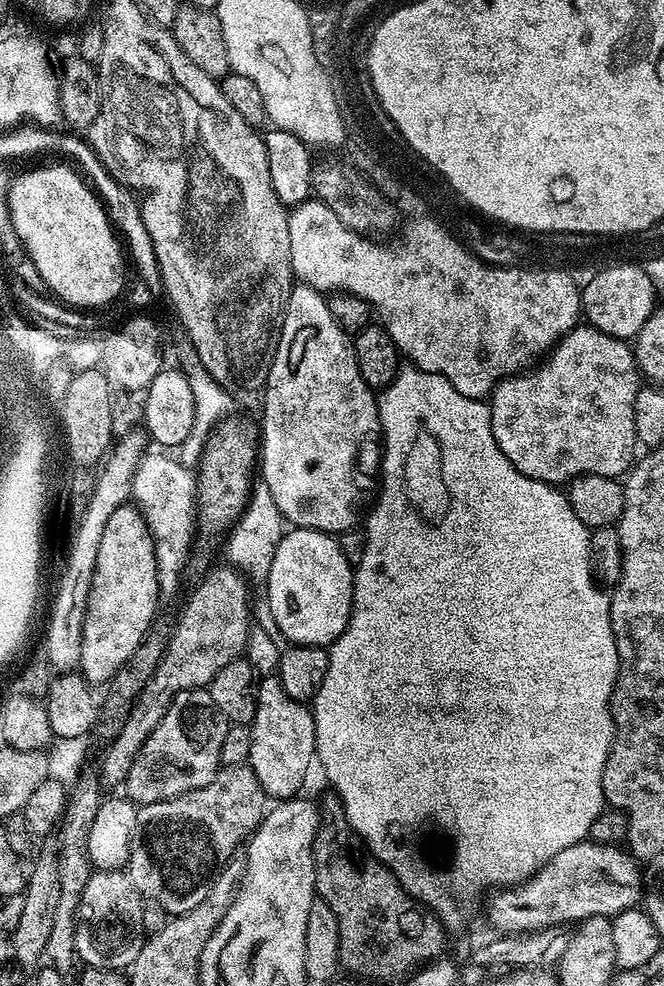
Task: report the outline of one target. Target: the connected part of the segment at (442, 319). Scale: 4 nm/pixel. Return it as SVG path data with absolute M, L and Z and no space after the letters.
M306 199L292 211L296 216L289 211L288 229L293 277L321 294L362 298L374 309L397 349L412 359L409 361L419 362L423 372L437 372L446 377L458 391L466 394L466 398L484 400L504 377L515 376L535 365L581 323L582 288L579 283L569 283L569 279L555 272L524 274L480 268L480 264L460 251L458 241L452 243L448 236L437 231L434 222L409 223L401 244L379 244L376 241L379 239L345 228L338 214L321 200Z

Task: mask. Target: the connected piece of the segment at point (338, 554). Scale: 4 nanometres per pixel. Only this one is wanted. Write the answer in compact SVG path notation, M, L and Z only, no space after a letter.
M297 528L285 531L278 542L278 550L274 554L274 562L270 566L270 574L266 585L266 595L270 602L270 610L274 610L274 622L278 622L278 630L285 641L292 644L318 644L330 646L343 634L352 616L352 582L353 565L342 554L339 539L335 535L318 532L315 528Z

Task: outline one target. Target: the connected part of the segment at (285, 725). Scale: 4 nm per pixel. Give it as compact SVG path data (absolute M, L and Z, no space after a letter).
M275 678L261 679L256 690L256 713L250 725L252 729L252 741L250 742L250 754L248 755L247 767L258 778L265 797L273 801L291 800L297 795L296 792L304 784L308 776L308 767L316 760L316 723L312 717L307 703L290 698L286 690L282 690L280 681Z

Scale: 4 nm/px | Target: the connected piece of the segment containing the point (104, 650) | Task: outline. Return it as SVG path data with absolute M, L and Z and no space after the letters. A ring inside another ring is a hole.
M135 506L118 508L102 533L82 630L78 672L89 685L107 685L112 675L127 665L124 663L139 650L160 599L154 542L144 515Z

